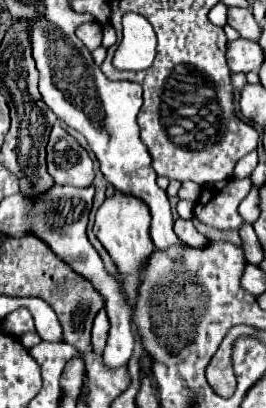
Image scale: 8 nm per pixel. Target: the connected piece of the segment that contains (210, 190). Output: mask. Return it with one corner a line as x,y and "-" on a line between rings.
229,178
219,186
205,186
203,194
197,198
193,214
207,226
221,230
237,230
243,220
237,214
237,206
249,194
249,178

